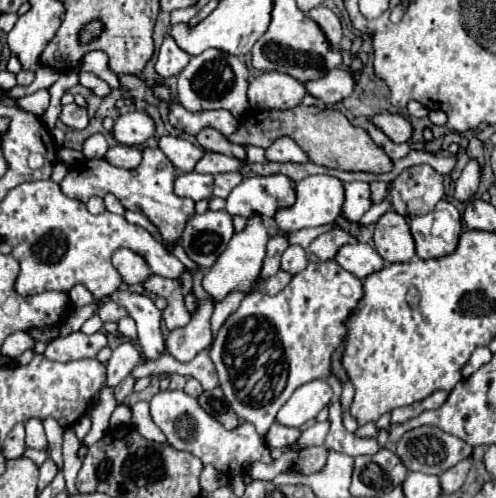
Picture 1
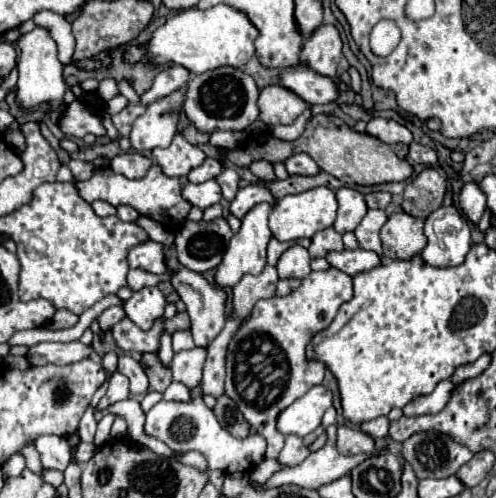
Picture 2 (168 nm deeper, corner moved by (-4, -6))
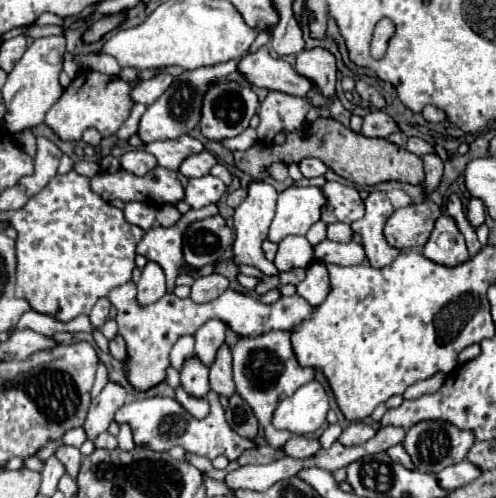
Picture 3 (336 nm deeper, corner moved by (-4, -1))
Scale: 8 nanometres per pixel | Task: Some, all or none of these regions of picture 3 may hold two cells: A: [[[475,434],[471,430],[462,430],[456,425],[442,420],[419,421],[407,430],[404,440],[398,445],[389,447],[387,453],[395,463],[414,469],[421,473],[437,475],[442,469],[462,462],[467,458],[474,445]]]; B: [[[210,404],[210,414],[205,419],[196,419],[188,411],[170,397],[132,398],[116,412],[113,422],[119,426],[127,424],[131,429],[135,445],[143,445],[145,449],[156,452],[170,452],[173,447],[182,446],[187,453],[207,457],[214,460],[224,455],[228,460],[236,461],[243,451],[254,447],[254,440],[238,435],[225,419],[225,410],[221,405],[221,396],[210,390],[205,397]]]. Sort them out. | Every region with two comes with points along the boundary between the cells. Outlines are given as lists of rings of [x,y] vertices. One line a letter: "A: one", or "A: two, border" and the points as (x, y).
A: two, border (401, 444), (409, 456), (415, 467)
B: one

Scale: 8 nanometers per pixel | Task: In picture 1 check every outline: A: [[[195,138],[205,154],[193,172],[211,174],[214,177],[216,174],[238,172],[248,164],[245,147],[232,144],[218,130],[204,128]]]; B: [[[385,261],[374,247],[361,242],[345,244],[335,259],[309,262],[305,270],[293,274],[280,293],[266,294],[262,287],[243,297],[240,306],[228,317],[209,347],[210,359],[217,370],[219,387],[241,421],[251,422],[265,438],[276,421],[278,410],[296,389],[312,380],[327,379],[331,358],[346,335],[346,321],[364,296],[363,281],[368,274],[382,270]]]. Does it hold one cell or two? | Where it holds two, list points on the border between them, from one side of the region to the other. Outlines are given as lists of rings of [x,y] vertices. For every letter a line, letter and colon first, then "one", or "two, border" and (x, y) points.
A: two, border (205, 151), (224, 153), (240, 159), (245, 164)
B: two, border (335, 259), (340, 266), (353, 273), (362, 281)

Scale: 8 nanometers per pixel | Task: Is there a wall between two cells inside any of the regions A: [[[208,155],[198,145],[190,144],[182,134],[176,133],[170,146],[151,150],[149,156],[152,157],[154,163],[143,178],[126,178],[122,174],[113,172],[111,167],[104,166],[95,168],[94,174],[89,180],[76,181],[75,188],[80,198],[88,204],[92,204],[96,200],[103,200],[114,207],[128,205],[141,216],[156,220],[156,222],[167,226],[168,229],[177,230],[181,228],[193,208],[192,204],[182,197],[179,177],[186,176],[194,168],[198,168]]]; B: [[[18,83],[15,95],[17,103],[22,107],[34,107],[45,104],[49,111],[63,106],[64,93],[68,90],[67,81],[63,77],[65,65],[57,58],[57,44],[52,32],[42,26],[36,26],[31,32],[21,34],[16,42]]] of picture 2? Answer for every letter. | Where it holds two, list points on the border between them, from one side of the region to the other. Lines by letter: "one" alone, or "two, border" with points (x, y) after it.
A: two, border (154, 162), (168, 175), (178, 177)
B: one

